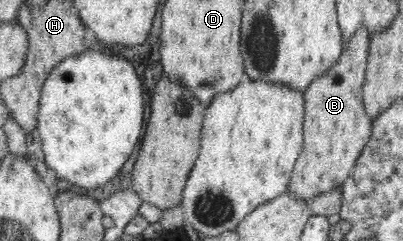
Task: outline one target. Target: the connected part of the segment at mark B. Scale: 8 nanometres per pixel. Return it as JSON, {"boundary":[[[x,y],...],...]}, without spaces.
{"boundary":[[[364,26],[351,36],[349,42],[343,43],[343,52],[333,68],[327,70],[327,74],[316,79],[304,92],[304,144],[295,160],[293,172],[288,184],[288,191],[296,198],[302,198],[306,202],[321,196],[323,192],[342,188],[345,180],[349,178],[353,164],[357,162],[364,146],[372,133],[372,119],[366,115],[363,106],[362,90],[366,76],[370,35]]]}

